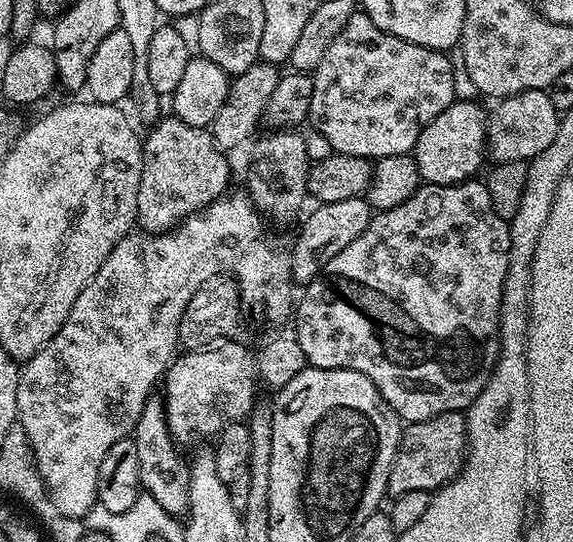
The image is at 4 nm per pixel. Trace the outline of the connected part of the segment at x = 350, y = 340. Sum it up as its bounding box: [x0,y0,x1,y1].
[294,180,510,423]

